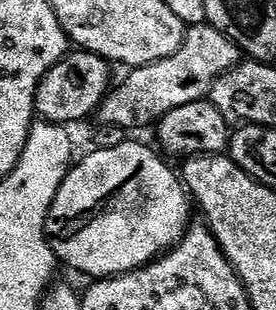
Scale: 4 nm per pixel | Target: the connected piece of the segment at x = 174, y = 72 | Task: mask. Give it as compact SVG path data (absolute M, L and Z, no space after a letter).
M208 22L188 27L184 45L177 49L177 53L173 53L173 57L128 70L124 74L127 76L124 77L123 84L120 87L119 84L112 86L97 112L98 118L101 117L103 123L128 129L134 129L138 123L154 124L173 109L181 109L181 105L193 105L206 100L216 81L240 62L239 47L229 41L225 33Z

